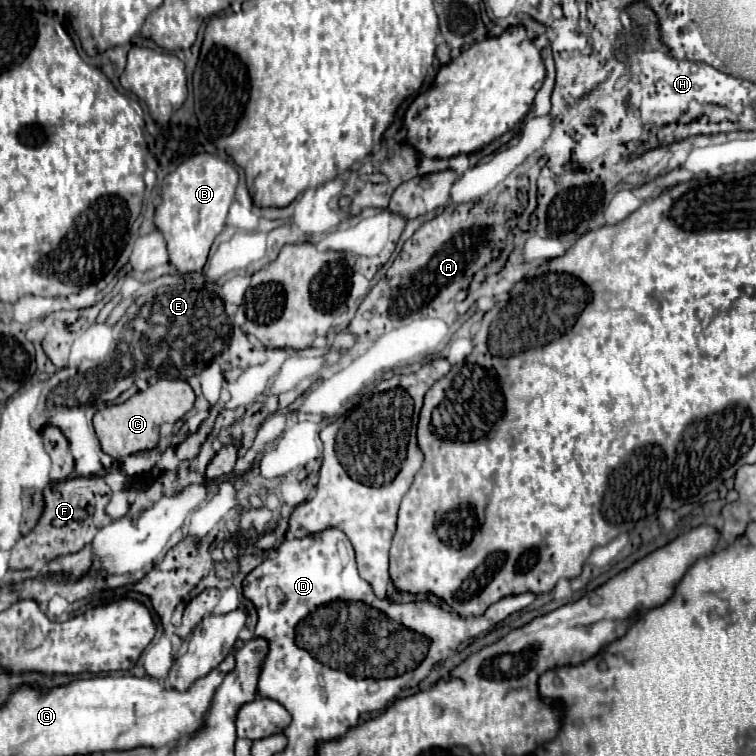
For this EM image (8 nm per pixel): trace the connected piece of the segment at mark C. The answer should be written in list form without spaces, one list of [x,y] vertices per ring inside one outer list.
[[[160,379],[156,385],[150,385],[146,391],[138,391],[126,403],[104,407],[102,411],[98,411],[94,415],[94,429],[96,429],[96,435],[100,439],[102,451],[108,453],[114,459],[120,459],[120,457],[126,457],[126,455],[132,455],[132,453],[138,453],[138,451],[148,451],[148,449],[158,447],[158,441],[160,441],[158,427],[162,423],[176,423],[178,419],[182,419],[194,407],[194,401],[196,401],[196,395],[194,395],[192,387],[186,381],[172,383],[170,379]]]

